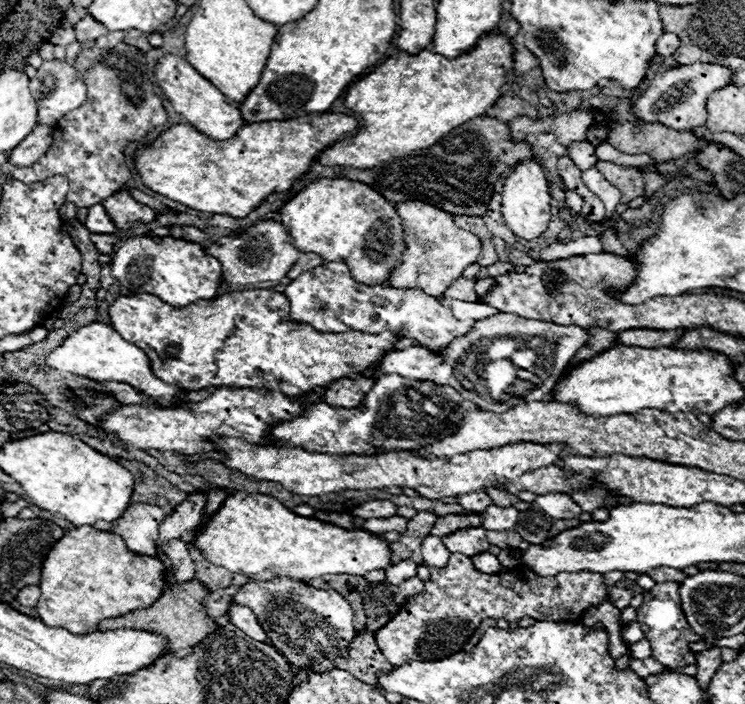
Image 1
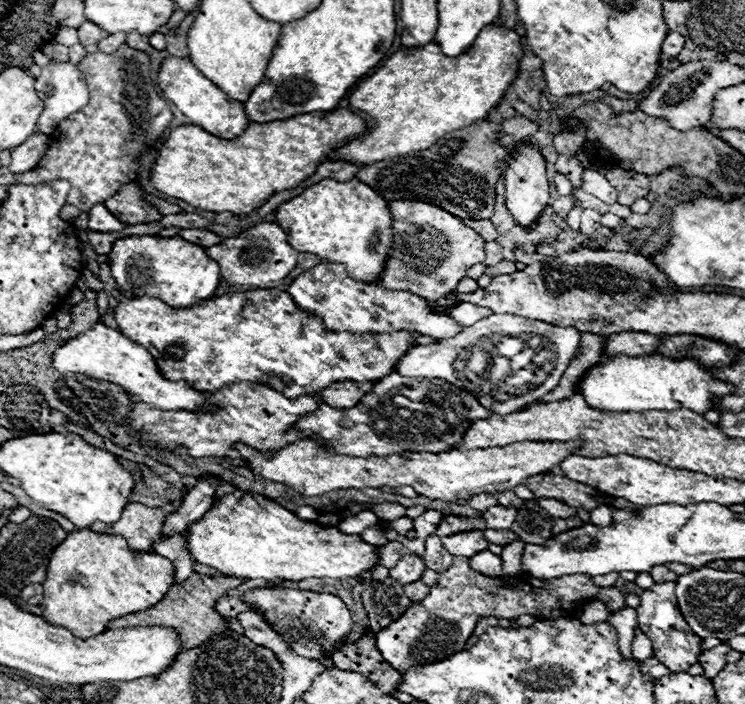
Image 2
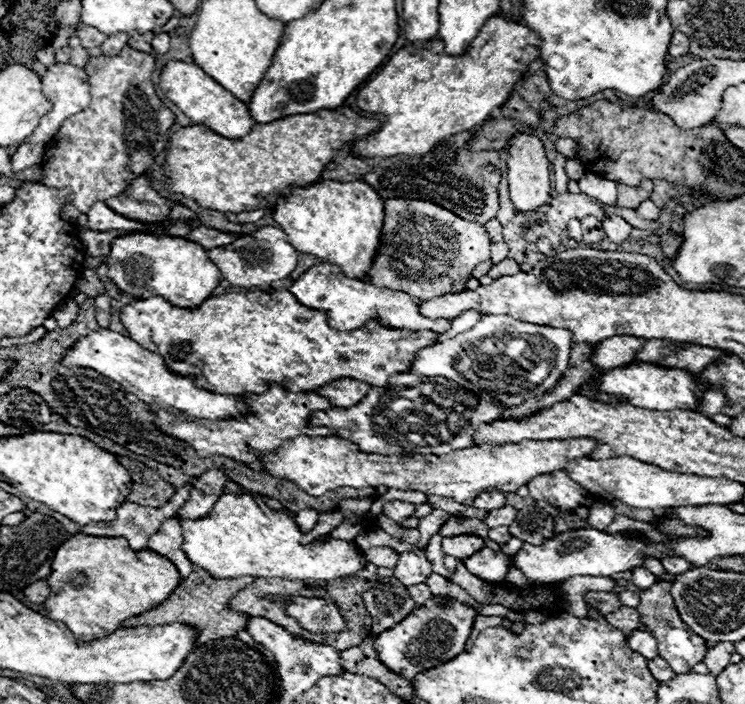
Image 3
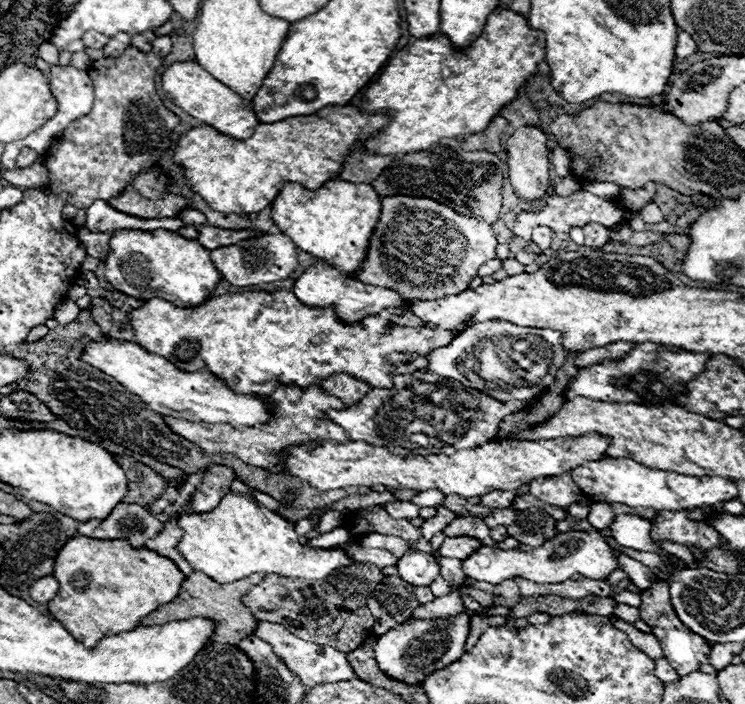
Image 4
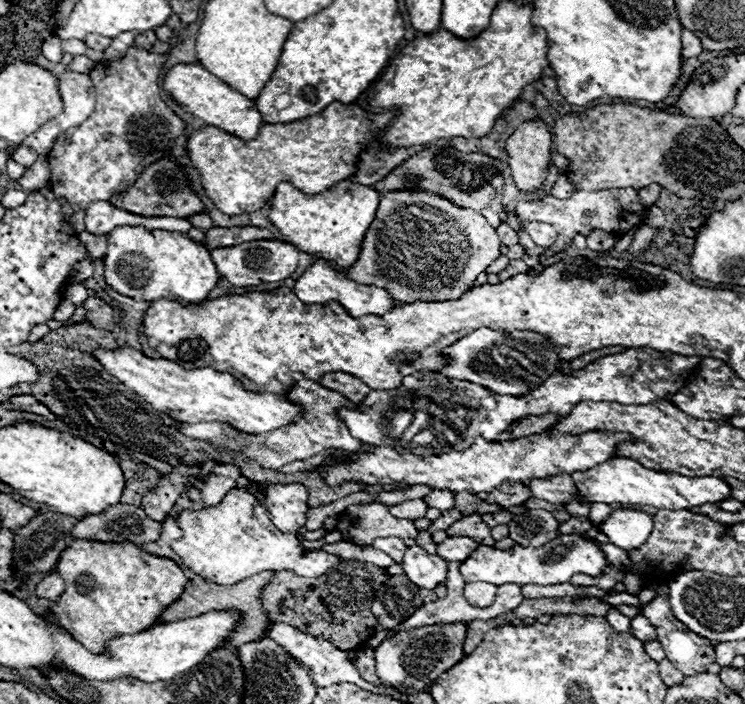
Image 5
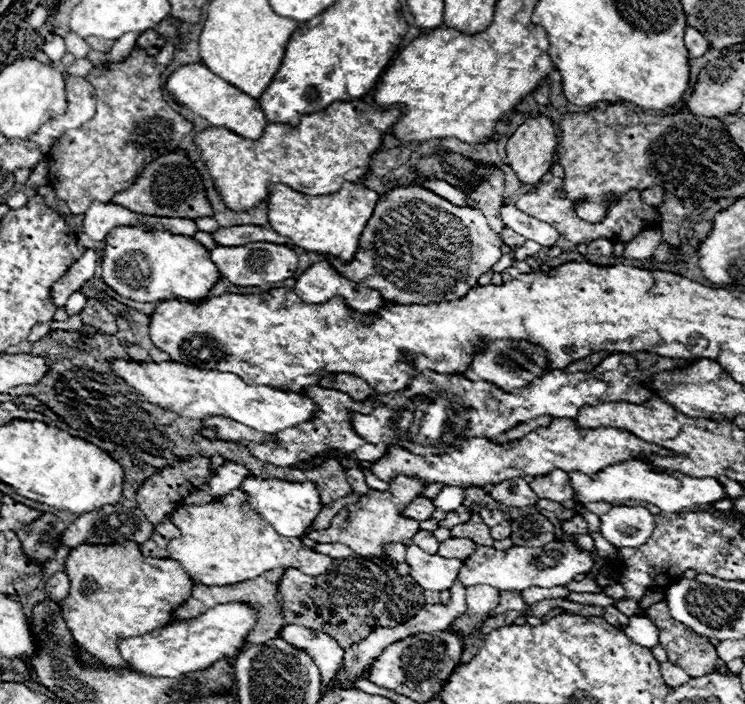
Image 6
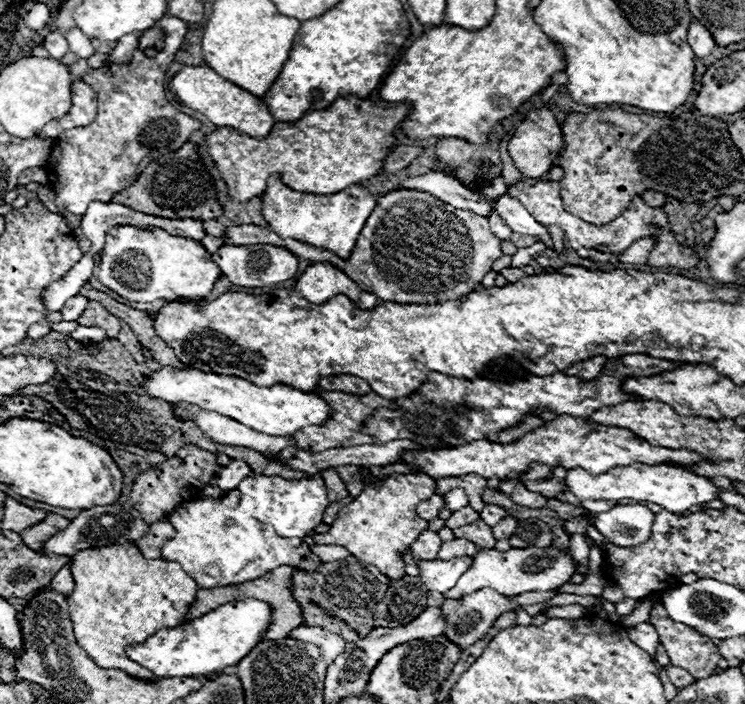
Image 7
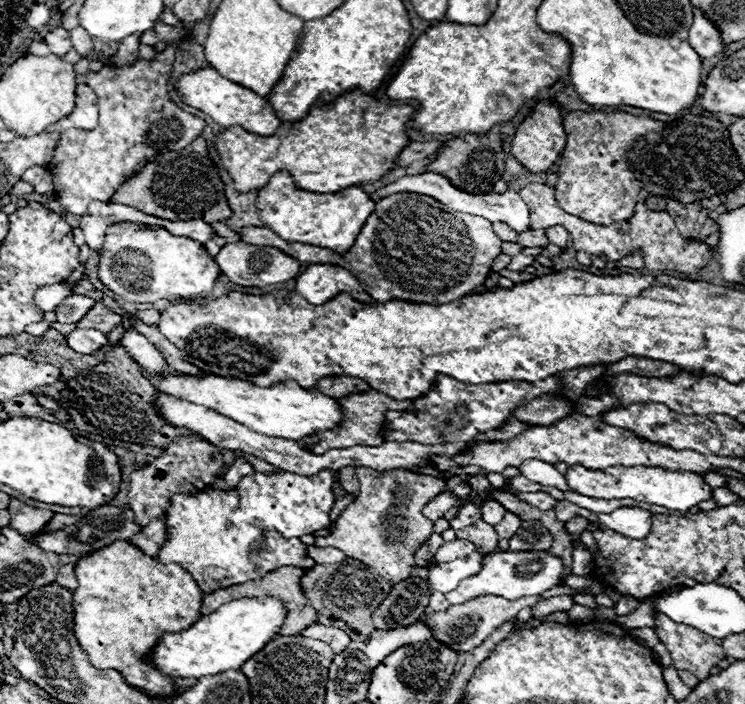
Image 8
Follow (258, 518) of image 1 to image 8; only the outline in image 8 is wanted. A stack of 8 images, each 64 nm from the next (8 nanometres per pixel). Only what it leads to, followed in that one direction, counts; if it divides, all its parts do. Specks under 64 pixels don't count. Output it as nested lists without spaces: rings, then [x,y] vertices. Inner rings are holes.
[[[202,490],[196,494],[176,494],[170,510],[164,514],[168,538],[160,546],[158,562],[180,564],[202,592],[214,592],[234,584],[262,578],[282,566],[314,568],[316,562],[308,556],[306,544],[300,538],[282,538],[278,532],[256,522],[238,522],[230,516],[238,510],[236,490]]]

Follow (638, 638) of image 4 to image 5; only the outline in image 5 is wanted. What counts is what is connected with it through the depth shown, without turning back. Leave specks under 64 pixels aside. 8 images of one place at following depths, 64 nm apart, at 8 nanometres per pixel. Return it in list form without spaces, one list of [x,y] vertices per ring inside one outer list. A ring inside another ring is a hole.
[[[612,607],[605,616],[616,632],[630,632],[630,619]],[[656,640],[644,642],[644,650],[646,650],[646,654],[648,654],[652,660],[656,660],[656,662],[660,662],[662,658],[666,658],[666,656],[664,656],[664,650],[662,650],[662,646],[660,646],[660,642],[656,642]]]

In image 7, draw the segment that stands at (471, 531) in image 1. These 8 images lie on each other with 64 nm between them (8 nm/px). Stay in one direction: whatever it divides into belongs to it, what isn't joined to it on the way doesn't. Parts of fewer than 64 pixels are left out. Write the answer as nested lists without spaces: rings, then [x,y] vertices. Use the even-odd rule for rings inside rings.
[[[454,538],[440,546],[438,558],[448,560],[448,558],[460,558],[460,556],[474,556],[476,552],[478,552],[478,546],[474,542],[468,542],[464,538]]]

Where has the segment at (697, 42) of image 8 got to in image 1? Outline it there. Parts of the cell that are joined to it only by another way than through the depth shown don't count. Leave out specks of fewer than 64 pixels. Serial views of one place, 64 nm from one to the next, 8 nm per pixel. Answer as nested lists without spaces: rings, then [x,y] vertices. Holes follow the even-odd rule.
[[[664,32],[664,34],[656,40],[656,54],[658,54],[658,56],[672,56],[678,46],[680,46],[678,36],[672,34],[672,32]]]

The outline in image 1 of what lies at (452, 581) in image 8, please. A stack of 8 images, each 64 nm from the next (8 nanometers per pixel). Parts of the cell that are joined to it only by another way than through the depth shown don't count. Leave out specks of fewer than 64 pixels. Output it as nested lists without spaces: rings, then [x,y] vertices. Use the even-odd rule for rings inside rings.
[[[398,562],[398,564],[392,564],[386,570],[386,582],[388,584],[400,584],[400,582],[416,576],[416,568],[418,566],[414,562]]]

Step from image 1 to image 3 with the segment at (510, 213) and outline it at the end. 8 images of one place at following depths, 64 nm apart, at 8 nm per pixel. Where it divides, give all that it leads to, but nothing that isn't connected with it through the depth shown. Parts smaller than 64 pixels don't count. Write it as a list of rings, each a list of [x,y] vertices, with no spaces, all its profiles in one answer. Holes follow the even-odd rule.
[[[516,134],[508,144],[508,190],[516,212],[534,212],[548,204],[550,196],[550,162],[544,154],[542,142],[532,134]]]

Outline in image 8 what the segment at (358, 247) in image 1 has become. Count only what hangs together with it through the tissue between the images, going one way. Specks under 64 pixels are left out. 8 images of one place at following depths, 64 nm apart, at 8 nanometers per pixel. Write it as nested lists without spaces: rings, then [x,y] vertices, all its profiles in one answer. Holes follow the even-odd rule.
[[[276,172],[268,184],[258,192],[258,214],[266,228],[276,232],[288,242],[312,244],[320,248],[330,248],[336,254],[346,254],[356,242],[366,218],[374,212],[374,200],[360,186],[340,190],[336,194],[316,194],[294,186],[286,172]]]

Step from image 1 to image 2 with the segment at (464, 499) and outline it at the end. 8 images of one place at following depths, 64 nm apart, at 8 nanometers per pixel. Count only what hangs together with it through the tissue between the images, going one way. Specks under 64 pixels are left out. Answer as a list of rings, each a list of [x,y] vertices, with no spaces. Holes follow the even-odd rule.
[[[480,493],[468,498],[468,506],[474,508],[474,510],[480,510],[480,512],[484,512],[490,506],[496,506],[496,504],[498,502],[496,502],[496,498],[494,498],[492,493]]]

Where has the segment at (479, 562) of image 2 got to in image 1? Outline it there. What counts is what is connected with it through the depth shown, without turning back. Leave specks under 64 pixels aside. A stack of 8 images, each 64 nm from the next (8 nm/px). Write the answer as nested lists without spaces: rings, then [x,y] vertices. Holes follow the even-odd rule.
[[[476,554],[474,558],[474,566],[476,570],[484,572],[484,574],[498,574],[498,558],[494,554]]]

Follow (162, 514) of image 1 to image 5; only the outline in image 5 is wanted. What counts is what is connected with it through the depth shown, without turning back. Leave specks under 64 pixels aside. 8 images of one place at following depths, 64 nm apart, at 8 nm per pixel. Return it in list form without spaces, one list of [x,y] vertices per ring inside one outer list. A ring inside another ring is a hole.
[[[132,504],[110,506],[100,516],[88,516],[76,522],[72,538],[96,540],[96,542],[134,542],[142,546],[160,536],[162,522],[146,516],[146,512]]]

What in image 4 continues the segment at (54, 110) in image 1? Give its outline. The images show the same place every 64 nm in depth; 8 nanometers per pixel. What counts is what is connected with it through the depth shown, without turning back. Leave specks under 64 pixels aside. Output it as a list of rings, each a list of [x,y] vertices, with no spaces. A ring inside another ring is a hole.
[[[52,66],[52,68],[50,68],[50,74],[48,74],[48,82],[50,82],[50,92],[52,92],[52,96],[54,96],[56,102],[58,102],[58,112],[56,112],[50,120],[46,120],[36,132],[32,132],[28,138],[5,145],[1,162],[9,170],[17,169],[15,161],[16,154],[18,154],[24,146],[28,146],[28,148],[32,148],[32,150],[44,154],[44,152],[48,150],[52,138],[54,138],[60,130],[64,130],[64,126],[68,126],[68,122],[72,122],[72,120],[76,120],[76,118],[88,114],[88,110],[92,108],[94,90],[92,90],[92,80],[90,80],[88,72],[78,70],[78,68],[74,68],[74,66]]]

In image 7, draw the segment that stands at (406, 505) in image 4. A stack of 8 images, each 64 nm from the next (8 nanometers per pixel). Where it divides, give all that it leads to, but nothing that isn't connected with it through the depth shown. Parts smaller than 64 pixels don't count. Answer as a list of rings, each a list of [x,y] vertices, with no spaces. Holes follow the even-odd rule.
[[[434,494],[416,506],[416,516],[422,520],[432,520],[432,518],[438,518],[440,508],[444,508],[444,500],[442,500],[442,496]]]

